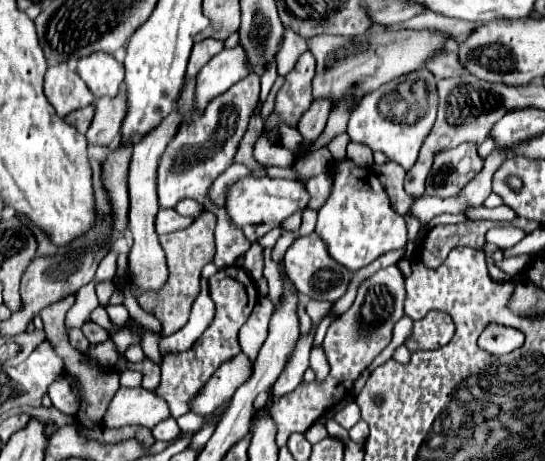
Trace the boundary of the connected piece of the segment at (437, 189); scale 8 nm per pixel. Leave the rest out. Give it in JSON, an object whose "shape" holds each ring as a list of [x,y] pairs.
{"shape":[[[461,143],[455,149],[441,151],[433,157],[427,177],[427,195],[455,197],[483,169],[483,159],[475,143]]]}

